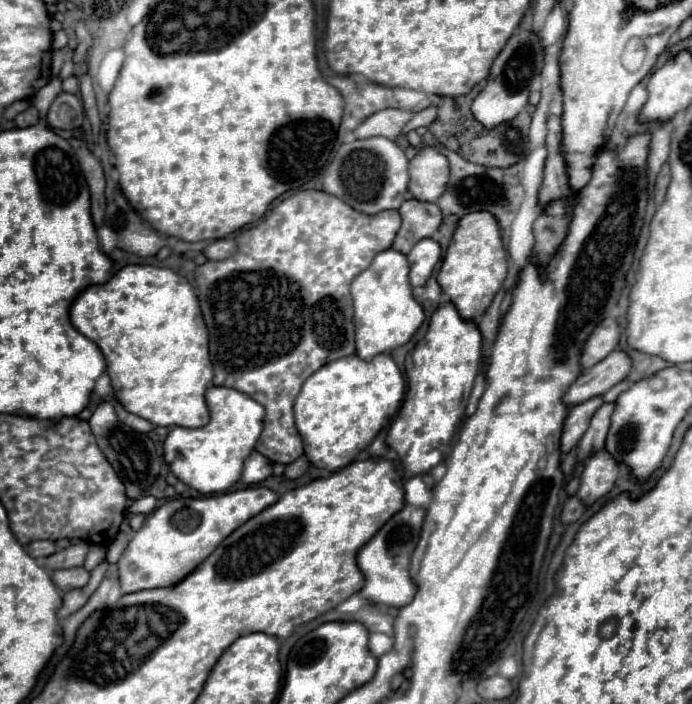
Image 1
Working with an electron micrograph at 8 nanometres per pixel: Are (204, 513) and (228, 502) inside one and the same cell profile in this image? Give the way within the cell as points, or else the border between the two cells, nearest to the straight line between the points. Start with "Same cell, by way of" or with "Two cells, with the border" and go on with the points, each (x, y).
Same cell, by way of (217, 513)

